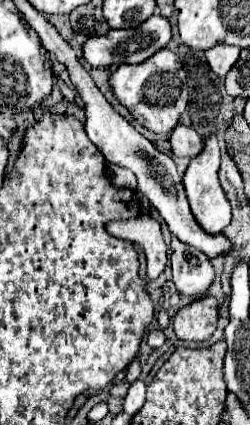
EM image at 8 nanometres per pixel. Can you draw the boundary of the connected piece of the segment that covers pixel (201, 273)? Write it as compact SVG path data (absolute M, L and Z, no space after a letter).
M172 236L170 240L172 280L182 294L202 296L214 280L214 268L202 252L188 252L186 244Z

